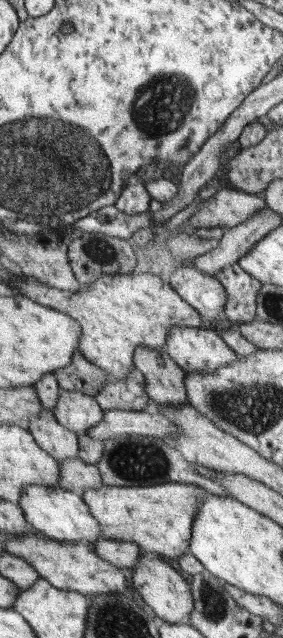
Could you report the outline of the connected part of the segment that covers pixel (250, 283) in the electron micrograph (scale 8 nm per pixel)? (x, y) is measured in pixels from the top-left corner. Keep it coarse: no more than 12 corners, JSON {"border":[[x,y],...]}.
{"border":[[239,264],[215,278],[227,292],[223,314],[235,324],[257,318],[263,284]]}

